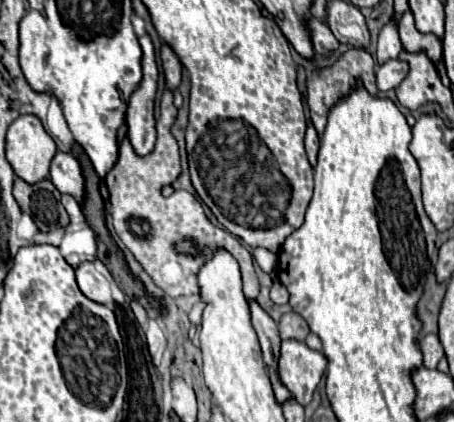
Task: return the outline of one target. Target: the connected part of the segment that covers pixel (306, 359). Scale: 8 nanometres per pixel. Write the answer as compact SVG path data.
M283 341L279 377L301 405L309 405L327 369L327 357L301 341Z

